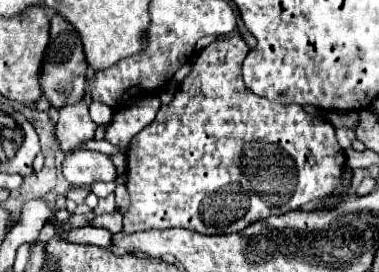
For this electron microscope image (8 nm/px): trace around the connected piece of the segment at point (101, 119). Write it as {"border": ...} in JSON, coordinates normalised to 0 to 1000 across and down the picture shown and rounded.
{"border":[[[243,371],[243,379],[237,379],[237,423],[243,423],[243,438],[248,438],[253,452],[285,460],[290,438],[296,438],[296,401],[290,401],[285,386],[264,379],[264,371]]]}

